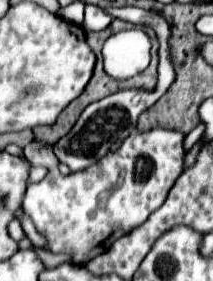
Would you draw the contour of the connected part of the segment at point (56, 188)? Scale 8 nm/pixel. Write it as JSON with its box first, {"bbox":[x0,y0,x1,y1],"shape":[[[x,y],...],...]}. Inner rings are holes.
{"bbox":[23,129,183,265],"shape":[[[153,129],[147,133],[133,131],[115,153],[107,153],[89,169],[71,173],[69,177],[63,177],[61,173],[47,173],[41,183],[29,185],[23,201],[23,211],[31,217],[37,231],[49,239],[49,249],[53,253],[67,253],[75,263],[85,265],[101,251],[101,247],[109,245],[109,237],[115,241],[117,237],[127,235],[137,225],[147,221],[147,217],[159,209],[161,203],[165,203],[167,193],[183,173],[183,137],[183,133],[171,129]]]}

